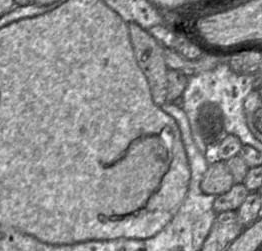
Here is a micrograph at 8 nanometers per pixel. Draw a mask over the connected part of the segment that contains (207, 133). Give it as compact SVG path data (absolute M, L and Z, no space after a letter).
M207 103L200 108L197 120L197 130L192 137L198 150L206 156L209 163L215 160L213 158L213 151L208 151L206 145L214 145L216 149L216 142L220 138L220 142L226 135L221 109L212 103Z

